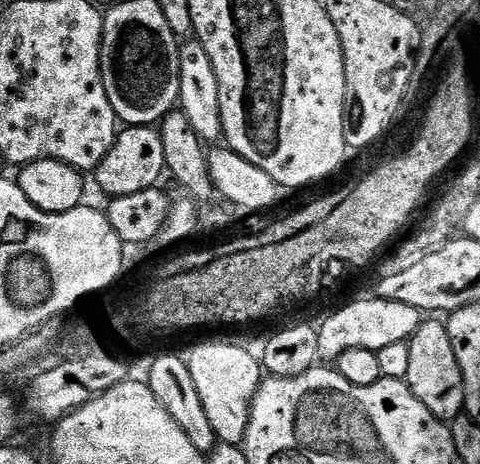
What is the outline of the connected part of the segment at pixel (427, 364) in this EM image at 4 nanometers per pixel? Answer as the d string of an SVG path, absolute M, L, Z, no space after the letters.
M420 321L419 327L406 343L405 351L405 381L411 394L417 396L417 400L421 400L421 404L425 404L425 408L429 408L435 418L450 420L464 413L463 377L451 346L447 343L444 323Z

